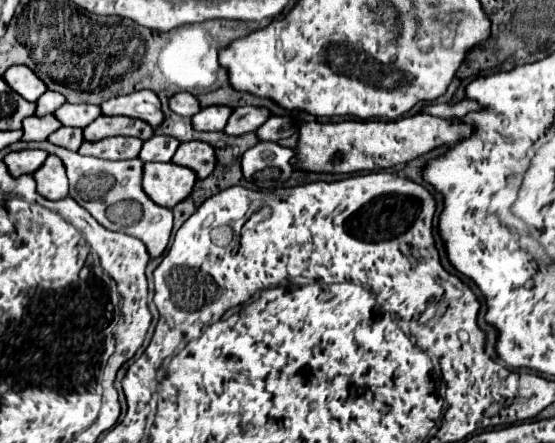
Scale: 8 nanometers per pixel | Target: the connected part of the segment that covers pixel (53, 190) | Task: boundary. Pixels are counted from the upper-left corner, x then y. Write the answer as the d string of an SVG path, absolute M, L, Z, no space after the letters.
M48 156L32 178L36 180L38 194L42 194L46 200L62 200L68 196L68 178L60 158Z

